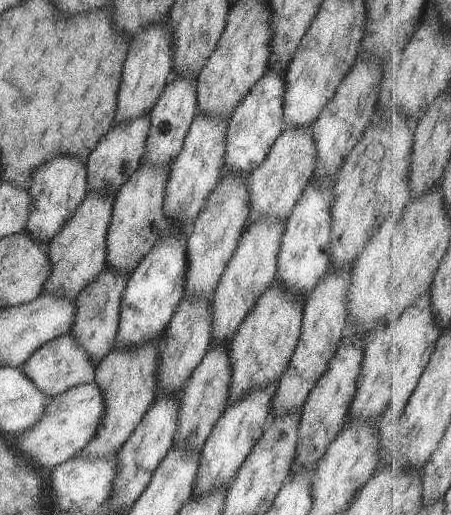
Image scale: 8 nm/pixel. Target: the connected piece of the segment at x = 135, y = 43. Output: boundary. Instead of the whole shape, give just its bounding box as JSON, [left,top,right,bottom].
[113,19,172,124]

